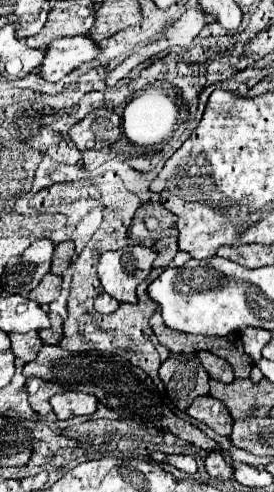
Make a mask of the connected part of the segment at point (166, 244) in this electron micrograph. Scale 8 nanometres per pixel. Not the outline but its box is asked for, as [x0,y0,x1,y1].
[153,237,179,269]

